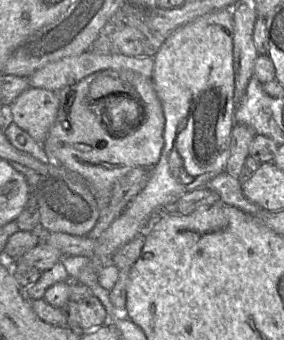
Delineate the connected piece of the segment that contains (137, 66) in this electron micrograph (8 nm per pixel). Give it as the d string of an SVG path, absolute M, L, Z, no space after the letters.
M92 51L84 52L80 55L65 57L60 60L48 63L41 69L28 77L30 86L45 88L52 91L60 91L84 79L85 77L105 70L130 70L152 79L154 73L155 60L150 56L128 56L122 54L96 54Z

